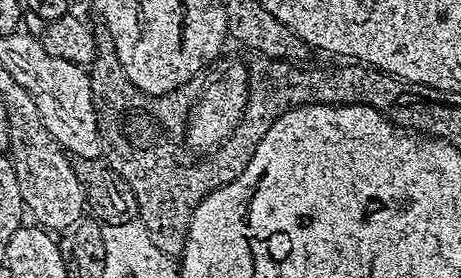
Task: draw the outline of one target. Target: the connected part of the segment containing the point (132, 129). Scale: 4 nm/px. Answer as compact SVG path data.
M97 22L92 25L92 30L97 52L93 55L88 74L104 148L103 159L111 170L115 170L115 174L122 176L131 186L137 203L137 216L152 234L152 241L168 256L180 257L199 199L197 188L205 194L214 186L230 184L247 166L247 162L251 162L263 134L271 130L281 115L303 104L317 104L317 76L313 76L313 66L298 66L293 62L250 55L250 60L247 60L249 93L245 112L228 140L218 147L215 170L178 171L173 161L173 148L181 136L187 96L179 90L158 96L139 90L135 82L127 78L119 62L119 54L115 54L107 26Z

